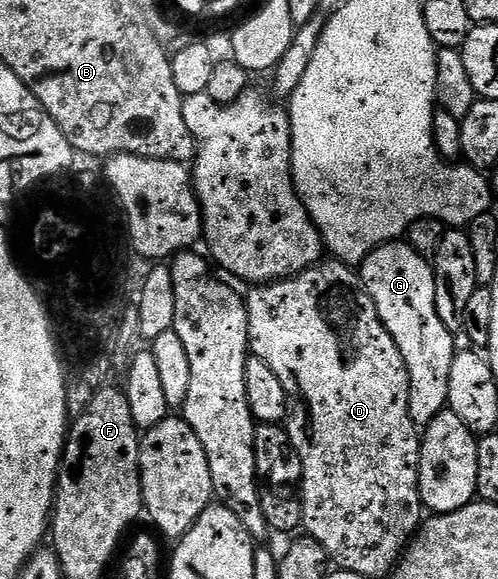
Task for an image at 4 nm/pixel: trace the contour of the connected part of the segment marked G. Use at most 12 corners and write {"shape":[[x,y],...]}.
{"shape":[[407,242],[360,265],[408,370],[412,422],[447,407],[453,332],[433,263]]}

